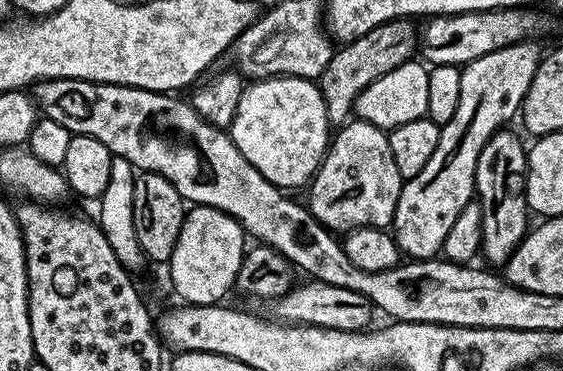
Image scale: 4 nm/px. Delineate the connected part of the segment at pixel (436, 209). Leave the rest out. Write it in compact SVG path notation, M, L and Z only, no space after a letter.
M518 42L509 48L497 48L497 52L489 52L489 56L481 56L477 60L468 62L462 67L461 101L457 104L457 112L453 112L453 120L449 120L439 132L437 148L433 157L417 176L406 179L401 188L401 196L397 200L395 220L393 223L393 237L400 251L411 260L431 260L442 251L445 236L449 236L449 228L453 228L453 220L465 208L465 204L473 201L475 194L475 169L477 160L481 156L481 148L485 148L494 134L508 125L511 117L520 113L523 97L529 92L529 84L539 67L541 57L540 43Z

